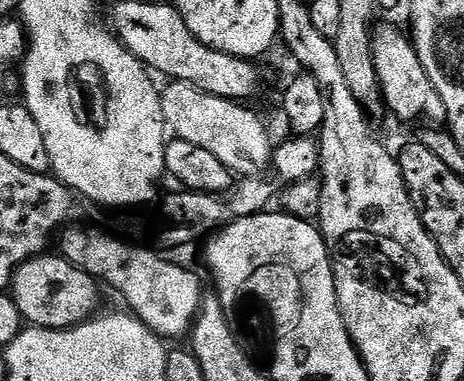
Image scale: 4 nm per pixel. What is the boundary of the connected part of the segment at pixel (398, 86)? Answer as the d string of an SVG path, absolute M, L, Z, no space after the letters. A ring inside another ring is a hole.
M378 24L373 30L373 58L381 84L381 100L385 102L385 108L390 114L393 112L401 121L425 121L421 123L445 121L443 99L439 99L439 91L435 91L431 79L427 79L427 71L423 71L423 63L419 63L419 55L415 51L412 40L406 34L404 37L393 25Z

